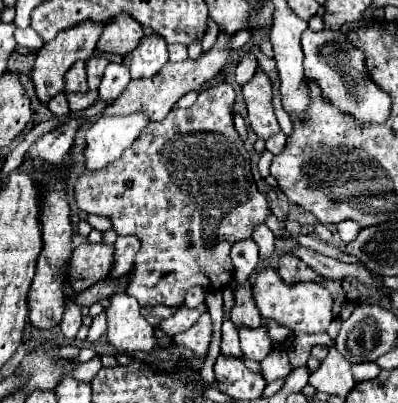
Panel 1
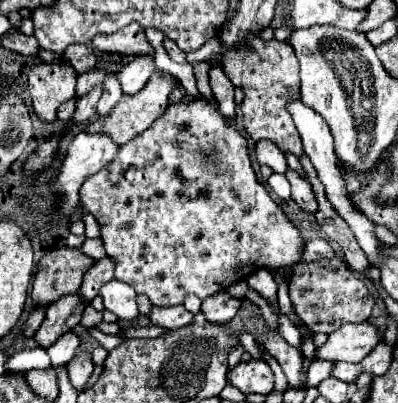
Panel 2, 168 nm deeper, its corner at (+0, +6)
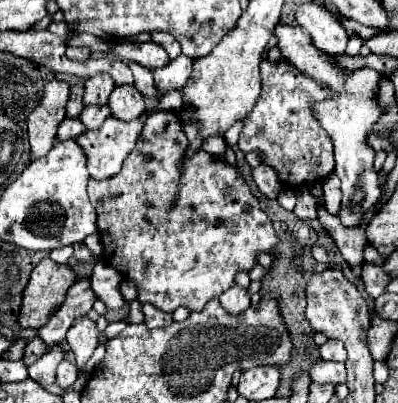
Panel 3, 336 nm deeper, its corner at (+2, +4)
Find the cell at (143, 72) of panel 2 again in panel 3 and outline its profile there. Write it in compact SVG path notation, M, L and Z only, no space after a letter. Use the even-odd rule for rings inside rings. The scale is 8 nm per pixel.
M115 86L113 94L109 96L109 108L111 114L121 120L133 120L141 112L145 112L143 94L135 86Z

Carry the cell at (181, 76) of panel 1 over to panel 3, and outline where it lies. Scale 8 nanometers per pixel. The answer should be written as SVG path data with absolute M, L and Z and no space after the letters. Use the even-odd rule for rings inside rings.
M145 112L133 118L133 122L121 122L121 118L109 116L101 128L87 130L75 138L87 154L87 168L93 178L111 178L121 170L121 162L135 148L145 120Z

